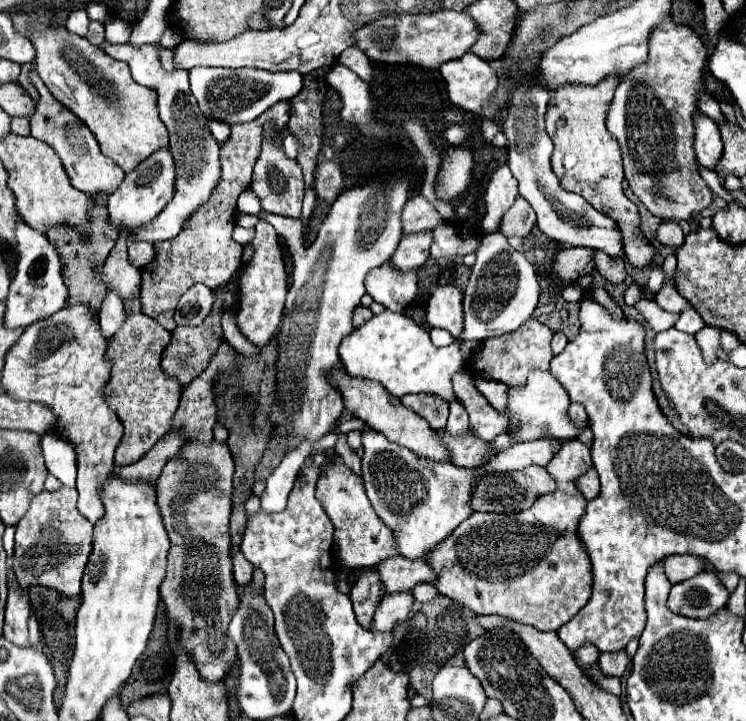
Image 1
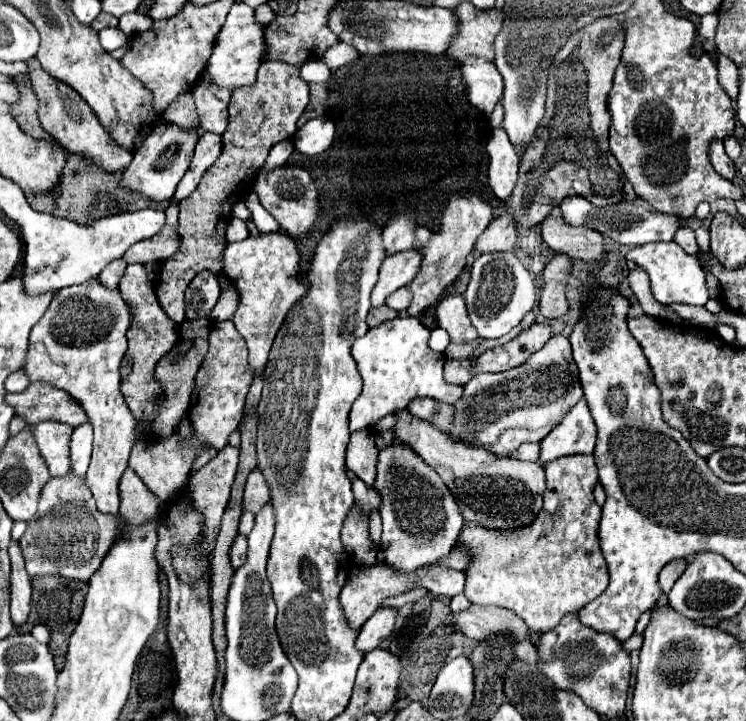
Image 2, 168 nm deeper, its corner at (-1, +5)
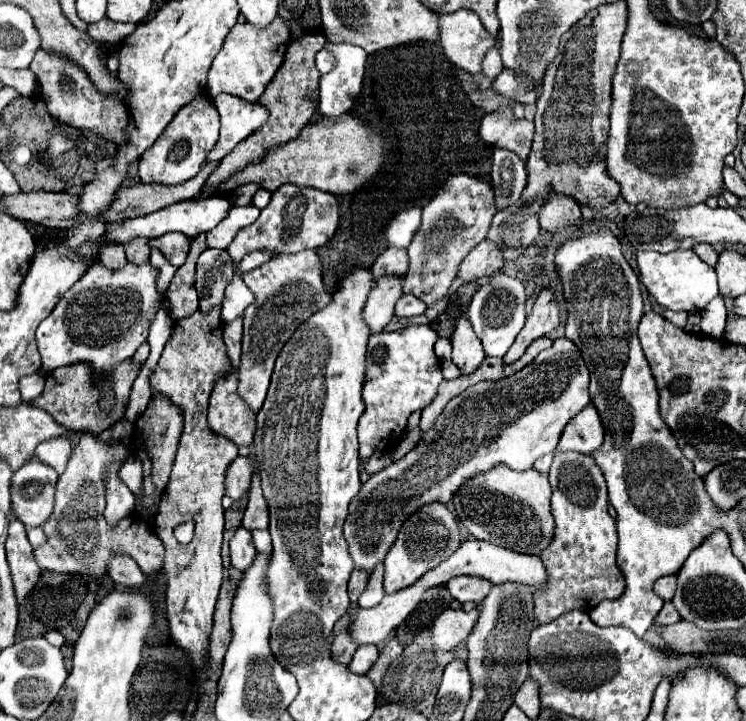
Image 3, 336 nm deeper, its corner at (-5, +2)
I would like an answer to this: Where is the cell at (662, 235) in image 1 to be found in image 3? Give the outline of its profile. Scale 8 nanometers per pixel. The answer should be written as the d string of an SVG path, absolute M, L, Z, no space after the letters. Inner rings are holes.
M695 245L693 251L707 263L707 265L715 265L717 263L717 251L711 245Z

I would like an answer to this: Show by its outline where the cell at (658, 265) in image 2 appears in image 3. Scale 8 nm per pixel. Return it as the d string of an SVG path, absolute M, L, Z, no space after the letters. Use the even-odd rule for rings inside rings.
M677 249L665 255L657 251L637 251L637 267L647 291L657 299L661 307L667 307L671 311L699 313L711 299L719 295L715 269L703 263L693 251Z

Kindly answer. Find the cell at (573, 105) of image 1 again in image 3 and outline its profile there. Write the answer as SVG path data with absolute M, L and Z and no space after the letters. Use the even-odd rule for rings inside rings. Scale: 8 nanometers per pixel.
M617 1L611 5L601 5L593 9L587 17L575 23L563 37L559 55L551 63L541 83L541 95L537 99L535 113L535 139L531 153L527 157L527 187L523 189L519 201L509 205L507 209L499 209L493 217L487 239L501 245L505 261L515 261L537 237L539 225L539 207L543 207L543 197L547 189L555 189L555 193L567 193L579 205L587 205L589 209L603 209L619 197L619 183L607 175L607 133L609 133L609 109L611 109L611 79L617 69L621 39L627 29L627 5L625 1Z

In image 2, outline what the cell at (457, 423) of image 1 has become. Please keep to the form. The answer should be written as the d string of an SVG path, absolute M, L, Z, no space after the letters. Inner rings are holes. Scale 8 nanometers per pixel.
M521 444L519 450L515 452L515 458L519 460L529 460L529 462L539 462L539 444Z

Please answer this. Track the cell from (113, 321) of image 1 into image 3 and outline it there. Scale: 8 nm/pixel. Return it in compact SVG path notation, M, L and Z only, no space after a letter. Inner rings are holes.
M107 245L101 249L101 263L105 267L111 267L111 269L123 269L123 265L127 263L127 257L125 257L125 249L121 245Z

